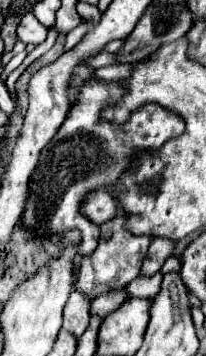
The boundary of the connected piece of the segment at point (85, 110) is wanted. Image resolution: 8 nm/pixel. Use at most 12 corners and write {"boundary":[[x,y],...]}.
{"boundary":[[86,80],[30,178],[22,226],[78,256],[98,246],[84,198],[136,154],[184,130],[146,104],[124,124],[102,110],[118,82]]}

